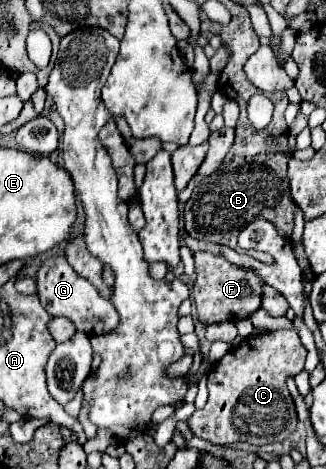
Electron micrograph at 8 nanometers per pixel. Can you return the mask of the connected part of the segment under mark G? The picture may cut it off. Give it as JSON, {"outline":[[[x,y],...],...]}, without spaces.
{"outline":[[[65,256],[49,258],[37,272],[37,296],[41,298],[43,308],[55,318],[63,316],[69,318],[77,330],[93,336],[93,334],[109,334],[109,330],[117,328],[119,314],[113,308],[111,300],[105,300],[99,296],[99,292],[91,286],[91,282],[85,282],[65,260]]]}

